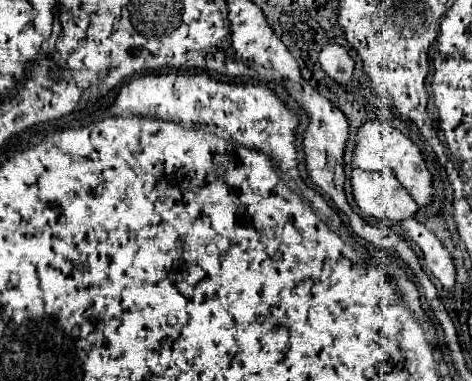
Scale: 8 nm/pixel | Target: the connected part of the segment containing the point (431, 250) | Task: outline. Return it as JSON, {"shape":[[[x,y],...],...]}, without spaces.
{"shape":[[[413,217],[401,221],[401,229],[407,237],[423,251],[425,267],[443,283],[443,287],[453,287],[455,283],[455,267],[449,251],[441,245],[441,241],[419,221]]]}

